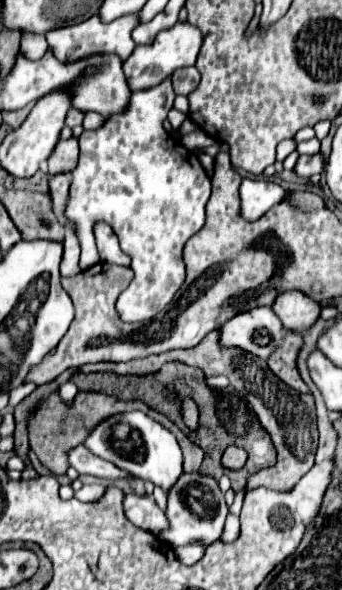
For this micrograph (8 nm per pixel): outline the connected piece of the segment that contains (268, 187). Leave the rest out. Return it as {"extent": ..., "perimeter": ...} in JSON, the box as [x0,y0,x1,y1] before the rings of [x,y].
{"extent":[240,178,286,220],"perimeter":[[[243,178],[240,189],[241,214],[246,220],[258,220],[274,204],[282,200],[286,190],[280,184],[268,180]]]}

